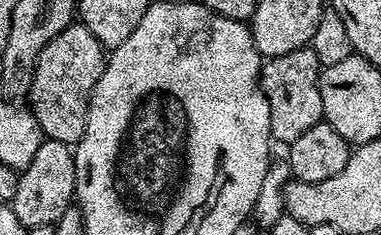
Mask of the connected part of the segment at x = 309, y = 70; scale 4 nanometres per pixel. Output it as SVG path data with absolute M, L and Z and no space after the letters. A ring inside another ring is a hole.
M312 47L291 50L291 54L268 57L261 65L261 92L267 98L271 110L270 137L282 140L285 146L292 144L299 134L311 130L311 126L322 123L323 98L319 94L319 82L323 69L319 58L315 58Z

